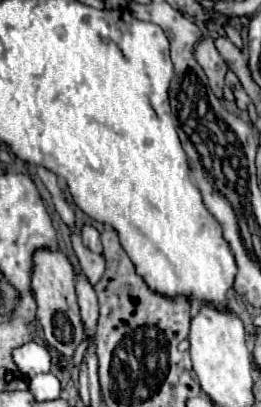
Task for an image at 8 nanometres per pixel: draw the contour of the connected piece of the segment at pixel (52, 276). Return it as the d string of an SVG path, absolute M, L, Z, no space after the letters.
M36 251L34 271L32 271L32 289L38 301L38 321L44 329L44 337L62 357L72 359L76 347L86 339L84 323L80 319L80 309L74 293L74 269L64 253L60 251Z

